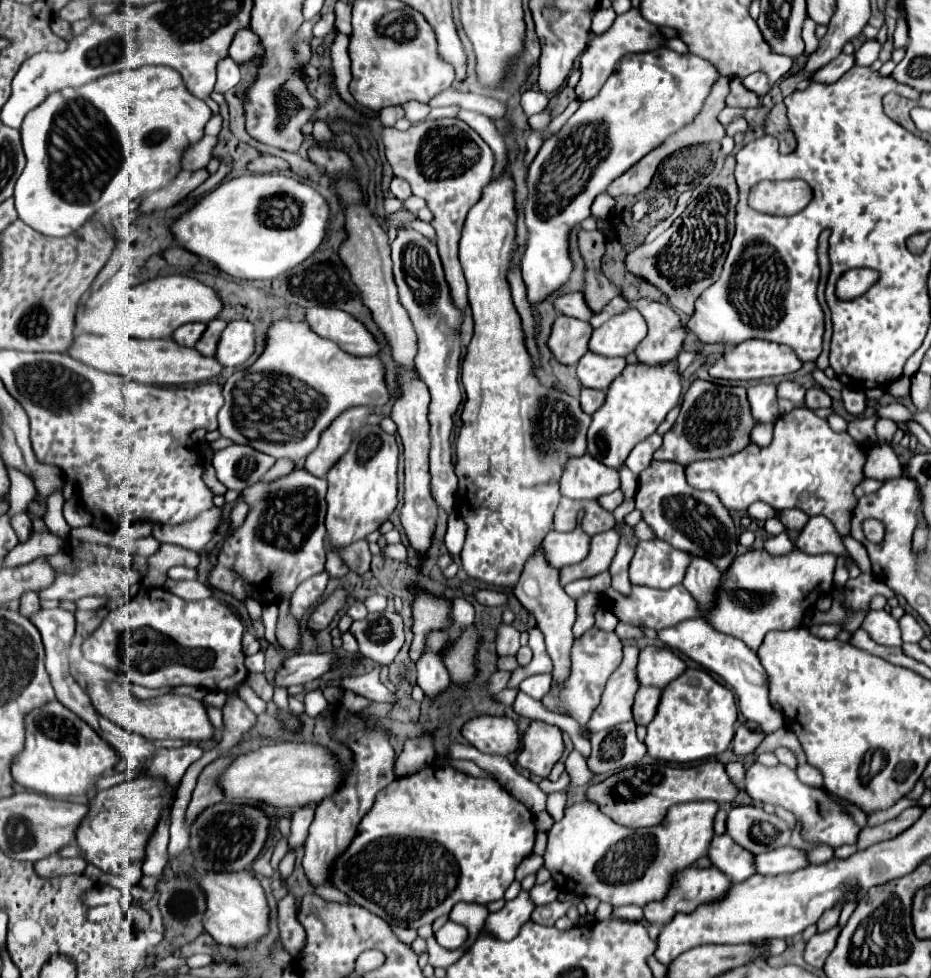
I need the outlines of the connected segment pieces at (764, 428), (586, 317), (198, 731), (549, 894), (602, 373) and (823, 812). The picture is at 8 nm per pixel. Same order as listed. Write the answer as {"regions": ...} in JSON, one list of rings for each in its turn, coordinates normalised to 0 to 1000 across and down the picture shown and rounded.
{"regions":[[[[814,433],[806,441],[806,451],[812,455],[825,455],[829,451],[829,435]]],[[[610,300],[610,302],[604,302],[599,306],[595,306],[595,312],[597,316],[604,320],[604,322],[610,322],[610,324],[619,324],[619,326],[625,326],[625,328],[634,328],[636,326],[636,316],[632,314],[629,306],[625,300]]],[[[110,698],[95,704],[95,711],[99,715],[99,721],[103,727],[107,727],[114,735],[120,735],[120,739],[133,743],[137,749],[153,752],[157,756],[193,756],[202,760],[221,760],[230,756],[230,741],[223,733],[221,723],[215,717],[208,717],[204,713],[193,711],[172,711],[165,715],[146,715],[137,704],[125,702],[116,704]]],[[[593,899],[586,901],[584,905],[574,905],[569,909],[569,919],[576,927],[593,923],[597,917],[599,917],[599,909],[597,909],[597,903],[593,903]]],[[[632,359],[621,371],[621,385],[627,396],[649,400],[670,379],[670,375],[672,375],[672,367],[668,365],[655,367]]],[[[808,782],[801,788],[801,803],[799,803],[799,807],[814,821],[838,823],[838,825],[851,829],[853,833],[857,833],[861,837],[861,842],[864,842],[861,854],[868,860],[872,860],[872,862],[887,862],[887,864],[892,864],[896,868],[907,864],[907,862],[919,862],[919,854],[922,854],[924,846],[915,839],[915,835],[904,831],[902,825],[894,821],[894,817],[889,815],[887,809],[861,803],[857,799],[857,794],[855,794],[855,788],[846,786],[844,782],[836,782],[836,784]]]]}

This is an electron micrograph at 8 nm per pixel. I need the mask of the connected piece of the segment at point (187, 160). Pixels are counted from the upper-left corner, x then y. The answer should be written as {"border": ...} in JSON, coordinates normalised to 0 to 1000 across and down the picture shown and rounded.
{"border":[[[221,138],[215,146],[206,148],[202,152],[202,158],[198,158],[198,173],[204,173],[204,175],[215,175],[219,171],[223,171],[223,167],[228,165],[230,161],[230,150],[234,146],[234,140],[226,140]]]}

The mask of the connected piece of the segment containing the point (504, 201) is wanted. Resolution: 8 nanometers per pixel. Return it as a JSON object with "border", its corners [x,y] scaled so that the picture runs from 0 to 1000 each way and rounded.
{"border":[[[539,179],[520,193],[518,203],[503,216],[494,244],[494,269],[503,289],[503,308],[509,320],[509,345],[496,373],[501,412],[496,420],[496,439],[490,449],[488,473],[492,486],[490,520],[503,537],[501,555],[494,565],[496,580],[505,590],[533,600],[552,600],[565,572],[591,543],[593,529],[602,512],[599,492],[604,475],[610,467],[625,465],[629,461],[629,441],[634,435],[634,424],[623,418],[621,408],[582,394],[574,383],[569,363],[563,355],[559,322],[550,310],[544,287],[546,265],[550,265],[550,257],[554,257],[552,232],[552,185],[548,179]]]}

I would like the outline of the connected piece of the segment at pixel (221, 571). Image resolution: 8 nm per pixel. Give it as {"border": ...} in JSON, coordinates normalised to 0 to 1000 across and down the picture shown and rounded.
{"border":[[[318,480],[296,492],[277,492],[269,498],[264,498],[258,504],[258,510],[269,516],[269,522],[262,531],[262,535],[241,553],[234,576],[223,586],[223,596],[230,602],[236,602],[238,606],[249,608],[253,615],[264,617],[264,612],[273,612],[281,619],[294,619],[301,617],[305,610],[311,612],[318,600],[346,586],[350,576],[350,561],[348,561],[348,527],[350,527],[350,490],[342,490],[329,480]]]}

